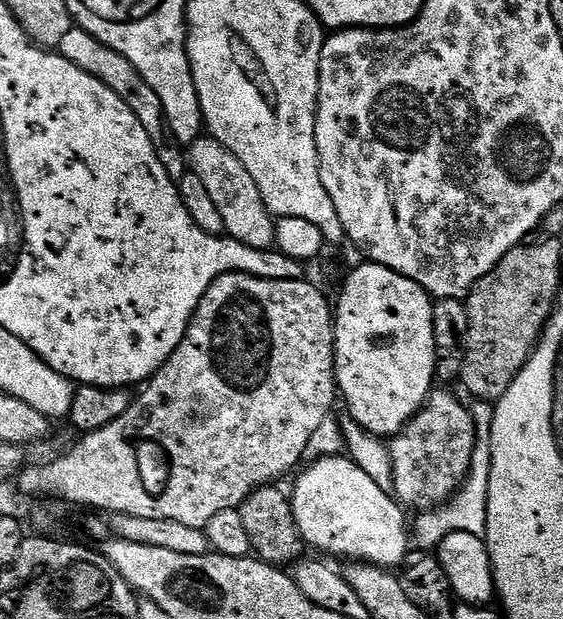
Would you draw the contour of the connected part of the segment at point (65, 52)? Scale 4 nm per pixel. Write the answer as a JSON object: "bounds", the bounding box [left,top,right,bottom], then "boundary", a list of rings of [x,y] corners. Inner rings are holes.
{"bounds":[56,27,188,183],"boundary":[[[77,27],[70,28],[68,35],[60,39],[56,51],[64,59],[68,59],[68,63],[80,67],[80,71],[90,73],[96,79],[100,79],[100,83],[112,87],[112,91],[116,91],[116,95],[120,95],[120,99],[128,103],[128,111],[132,111],[132,115],[140,119],[144,131],[148,131],[152,143],[158,148],[158,158],[160,163],[164,163],[164,171],[168,171],[168,175],[175,183],[183,181],[188,172],[187,154],[168,136],[168,126],[164,107],[160,103],[160,95],[156,95],[156,91],[152,91],[148,83],[144,83],[144,75],[140,75],[140,71],[136,71],[136,67],[132,67],[132,63],[128,63],[128,59],[124,59],[120,51],[112,51],[112,47],[100,43],[100,39],[88,35],[88,31]]]}

